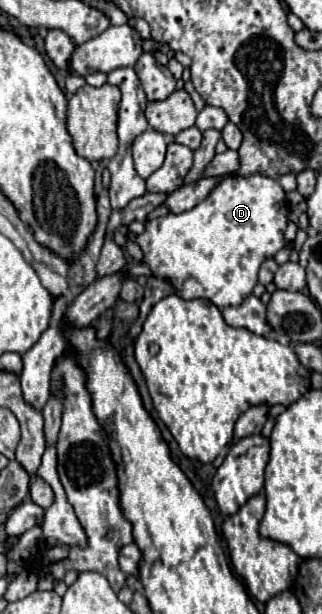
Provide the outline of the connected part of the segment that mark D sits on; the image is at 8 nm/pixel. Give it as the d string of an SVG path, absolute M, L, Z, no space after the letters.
M266 175L250 177L226 177L216 185L216 191L208 195L194 209L184 213L168 213L158 219L148 219L144 223L144 233L136 235L136 243L144 253L144 263L152 269L154 277L168 279L182 299L208 299L216 307L224 309L230 305L240 305L258 281L258 269L262 261L272 259L286 243L284 231L288 225L288 203L280 183Z

